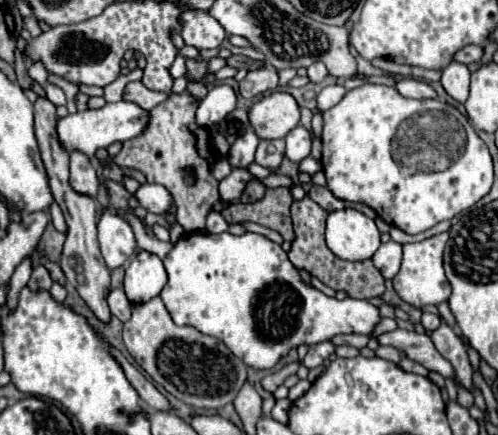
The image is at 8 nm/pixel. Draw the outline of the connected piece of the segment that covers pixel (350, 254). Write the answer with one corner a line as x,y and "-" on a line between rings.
344,208
330,212
326,220
325,239
328,248
342,260
368,260
380,246
380,232
374,220
362,212

